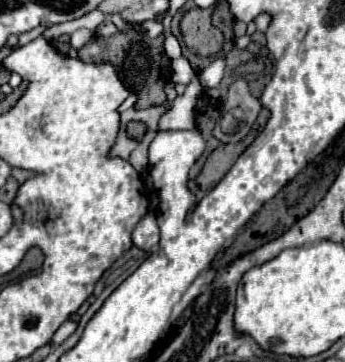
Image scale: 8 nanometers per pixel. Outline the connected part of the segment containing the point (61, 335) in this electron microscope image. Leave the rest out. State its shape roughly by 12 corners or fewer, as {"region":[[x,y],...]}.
{"region":[[67,320],[56,331],[51,345],[57,346],[75,332],[77,321]]}

